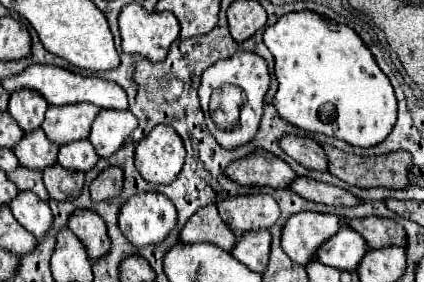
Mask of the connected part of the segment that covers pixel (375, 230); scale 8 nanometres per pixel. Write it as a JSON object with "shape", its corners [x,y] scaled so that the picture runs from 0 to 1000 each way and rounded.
{"shape":[[[863,766],[863,773],[811,773],[816,801],[840,816],[873,879],[901,872],[948,872],[953,879],[953,809],[915,773]]]}

